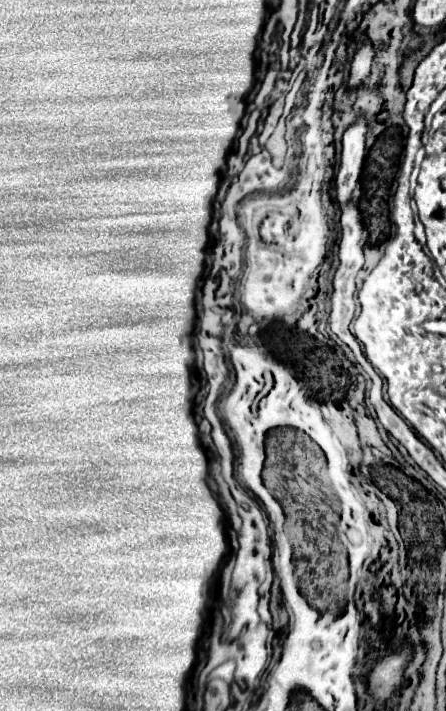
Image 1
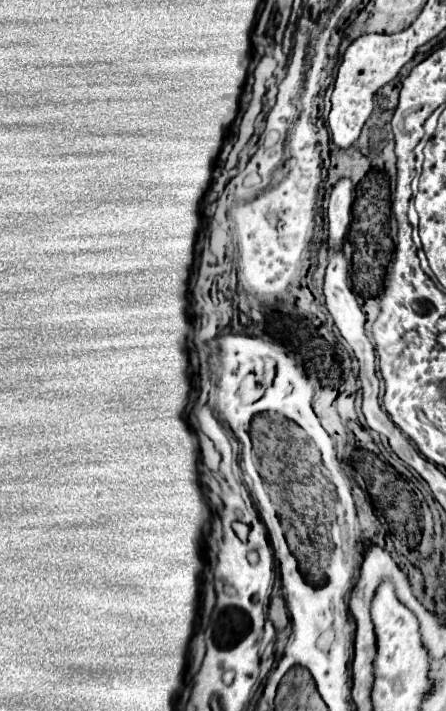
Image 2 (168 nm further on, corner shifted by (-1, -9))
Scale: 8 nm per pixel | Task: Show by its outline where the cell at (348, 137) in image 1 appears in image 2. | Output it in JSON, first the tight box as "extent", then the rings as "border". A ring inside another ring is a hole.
{"extent":[328,179,352,253],"border":[[[340,179],[332,189],[328,201],[328,253],[338,253],[342,249],[346,229],[350,225],[350,207],[352,207],[352,181]]]}

